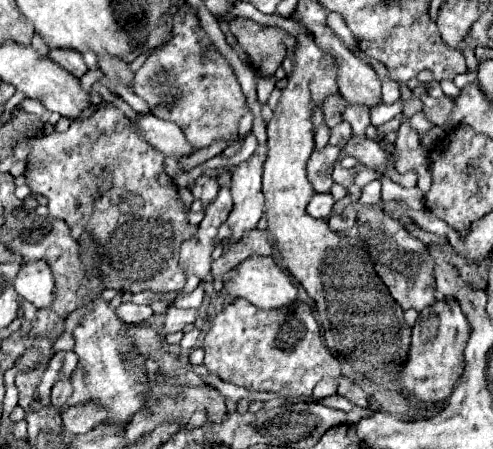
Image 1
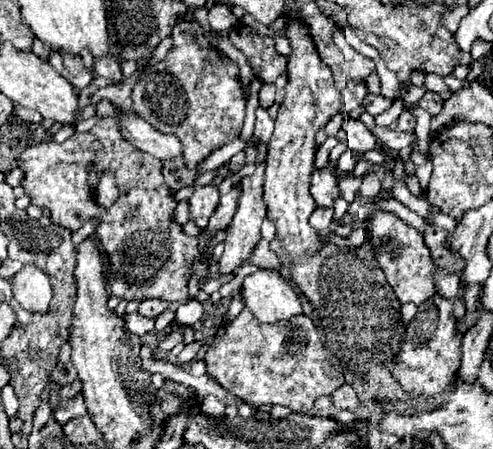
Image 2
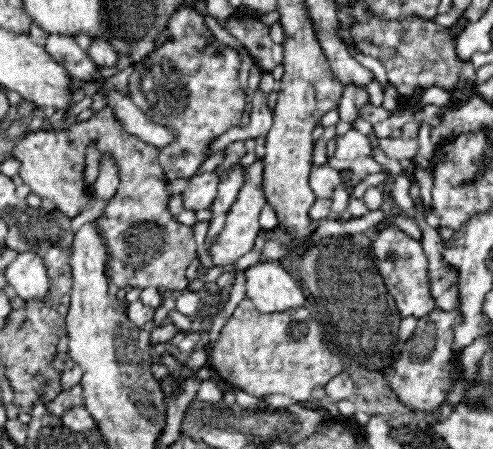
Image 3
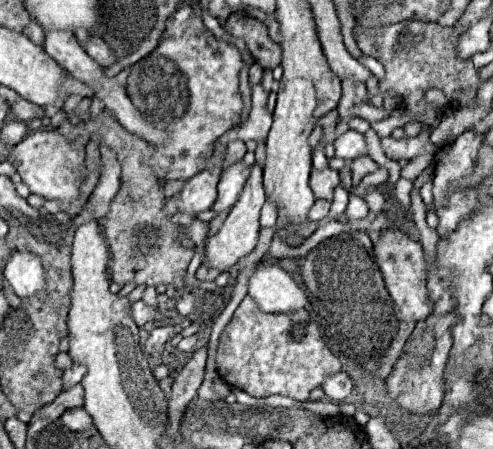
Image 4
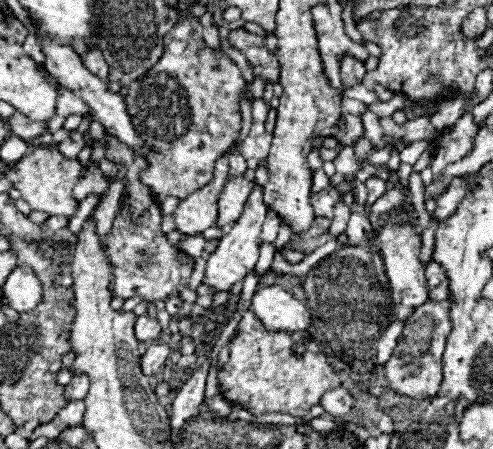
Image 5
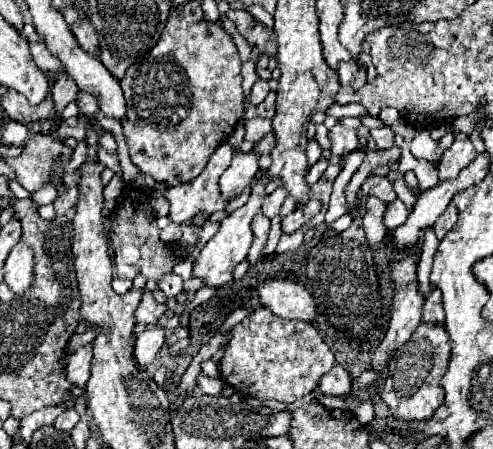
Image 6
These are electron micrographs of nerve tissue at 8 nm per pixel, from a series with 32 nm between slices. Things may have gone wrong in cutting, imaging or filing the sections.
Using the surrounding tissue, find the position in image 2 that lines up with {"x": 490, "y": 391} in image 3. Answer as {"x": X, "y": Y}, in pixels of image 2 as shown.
{"x": 489, "y": 380}

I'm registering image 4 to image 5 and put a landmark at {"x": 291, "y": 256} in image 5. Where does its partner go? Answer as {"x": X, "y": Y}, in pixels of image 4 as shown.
{"x": 290, "y": 239}

